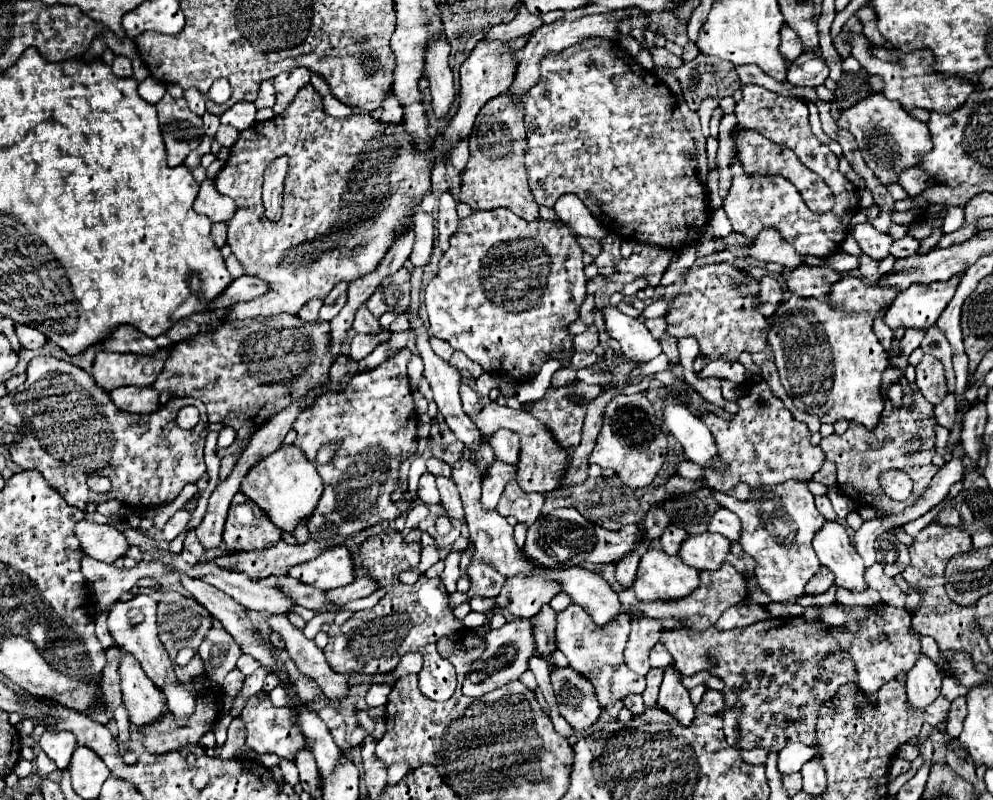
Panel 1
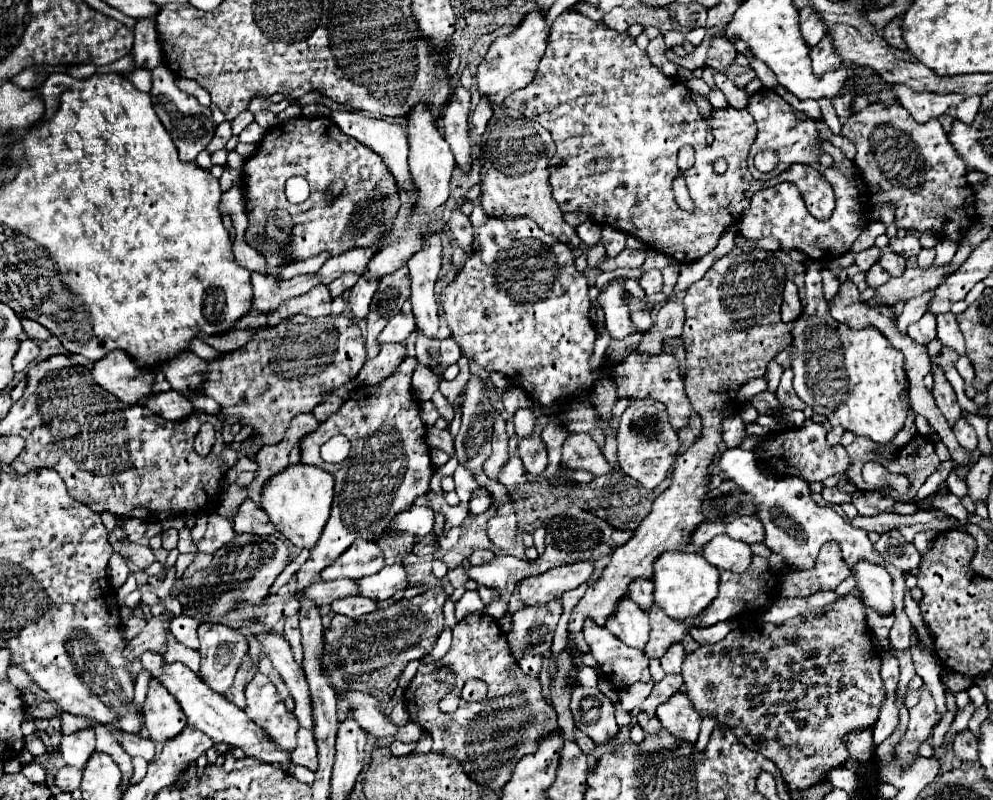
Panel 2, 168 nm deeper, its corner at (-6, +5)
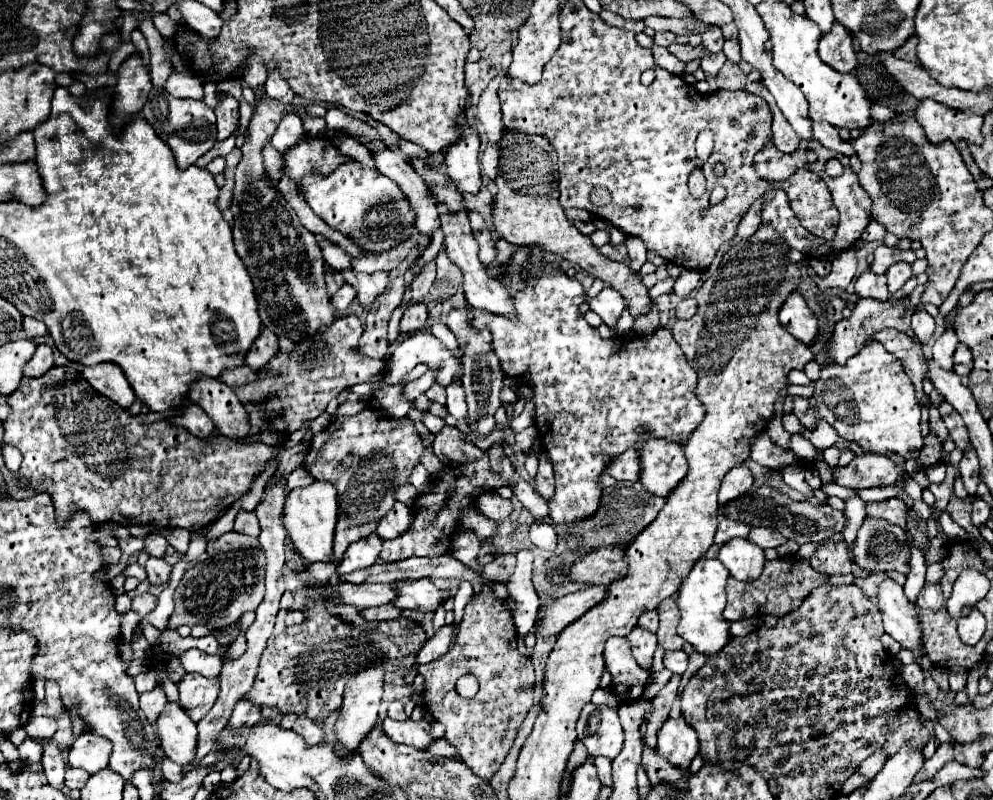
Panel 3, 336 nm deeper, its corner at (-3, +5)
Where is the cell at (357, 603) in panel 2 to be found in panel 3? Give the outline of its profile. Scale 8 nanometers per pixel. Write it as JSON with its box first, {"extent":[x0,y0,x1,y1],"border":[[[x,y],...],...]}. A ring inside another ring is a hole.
{"extent":[360,605,402,621],"border":[[[380,605],[380,607],[372,607],[372,609],[364,609],[364,611],[360,611],[360,615],[366,621],[392,621],[402,615],[402,609],[398,609],[396,605]]]}

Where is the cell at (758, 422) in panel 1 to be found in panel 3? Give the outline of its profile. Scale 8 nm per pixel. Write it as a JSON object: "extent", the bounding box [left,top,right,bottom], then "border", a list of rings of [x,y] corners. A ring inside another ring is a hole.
{"extent":[832,455,930,489],"border":[[[860,455],[854,457],[852,463],[844,469],[836,467],[832,469],[834,481],[842,487],[850,489],[868,489],[868,487],[890,487],[890,485],[902,485],[904,477],[912,477],[922,489],[930,485],[924,465],[916,459],[906,459],[902,465],[890,461],[884,455]]]}

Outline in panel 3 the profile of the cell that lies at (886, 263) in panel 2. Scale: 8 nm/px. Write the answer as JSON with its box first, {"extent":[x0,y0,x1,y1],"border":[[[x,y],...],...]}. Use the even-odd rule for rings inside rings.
{"extent":[886,263,912,293],"border":[[[898,263],[898,265],[892,265],[886,273],[888,277],[888,291],[890,293],[896,293],[910,277],[912,277],[912,271],[910,271],[910,265],[908,263]]]}

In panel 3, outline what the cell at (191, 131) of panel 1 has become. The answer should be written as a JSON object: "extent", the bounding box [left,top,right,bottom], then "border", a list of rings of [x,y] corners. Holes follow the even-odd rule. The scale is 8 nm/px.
{"extent":[142,89,216,169],"border":[[[152,89],[144,105],[142,117],[154,127],[156,135],[172,149],[180,169],[188,169],[216,143],[216,117],[214,111],[204,101],[176,99],[164,89]]]}

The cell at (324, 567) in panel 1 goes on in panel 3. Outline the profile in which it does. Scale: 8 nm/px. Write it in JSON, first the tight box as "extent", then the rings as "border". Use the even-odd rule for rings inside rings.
{"extent":[338,533,382,573],"border":[[[370,533],[368,537],[352,543],[342,561],[338,563],[338,573],[350,573],[362,567],[370,567],[378,561],[378,553],[382,549],[382,539],[378,537],[378,533]]]}

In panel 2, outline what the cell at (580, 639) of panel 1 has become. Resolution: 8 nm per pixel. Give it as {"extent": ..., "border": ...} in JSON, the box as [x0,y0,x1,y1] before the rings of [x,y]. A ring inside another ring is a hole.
{"extent":[583,621,651,689],"border":[[[595,621],[583,625],[583,637],[591,655],[601,665],[601,671],[605,673],[603,677],[611,679],[617,689],[625,689],[637,681],[651,681],[649,659],[643,651],[623,645],[611,631],[595,625]]]}

